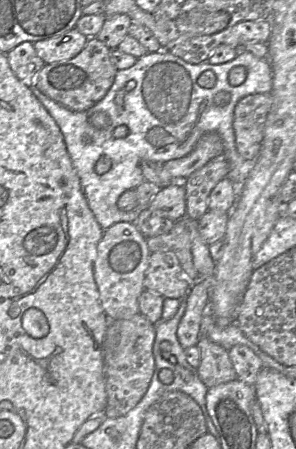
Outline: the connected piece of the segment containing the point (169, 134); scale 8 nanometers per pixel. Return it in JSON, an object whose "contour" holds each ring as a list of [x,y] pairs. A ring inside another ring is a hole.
{"contour":[[[161,49],[138,58],[130,68],[118,70],[106,95],[85,111],[70,110],[43,92],[38,100],[58,124],[80,178],[88,206],[105,231],[118,222],[136,222],[140,209],[123,211],[118,208],[117,201],[125,191],[135,189],[145,181],[140,166],[142,160],[163,164],[180,159],[189,154],[206,133],[216,132],[222,138],[223,157],[229,164],[226,178],[237,185],[239,197],[239,186],[246,179],[250,163],[236,150],[233,129],[234,109],[243,97],[257,93],[271,93],[272,87],[272,68],[268,58],[258,58],[251,52],[243,51],[233,60],[222,64],[210,64],[207,61],[191,64]],[[236,66],[246,67],[247,77],[242,84],[232,86],[228,78],[231,69]],[[205,71],[212,71],[216,75],[216,84],[211,88],[204,88],[198,84],[199,76]],[[221,91],[226,91],[231,96],[229,103],[224,106],[215,104],[215,96]],[[100,111],[105,112],[110,118],[110,125],[102,130],[92,127],[89,123],[89,117]],[[120,125],[126,125],[129,133],[126,137],[115,138],[113,131]],[[101,157],[110,158],[112,166],[108,172],[97,174],[95,166]]]}

